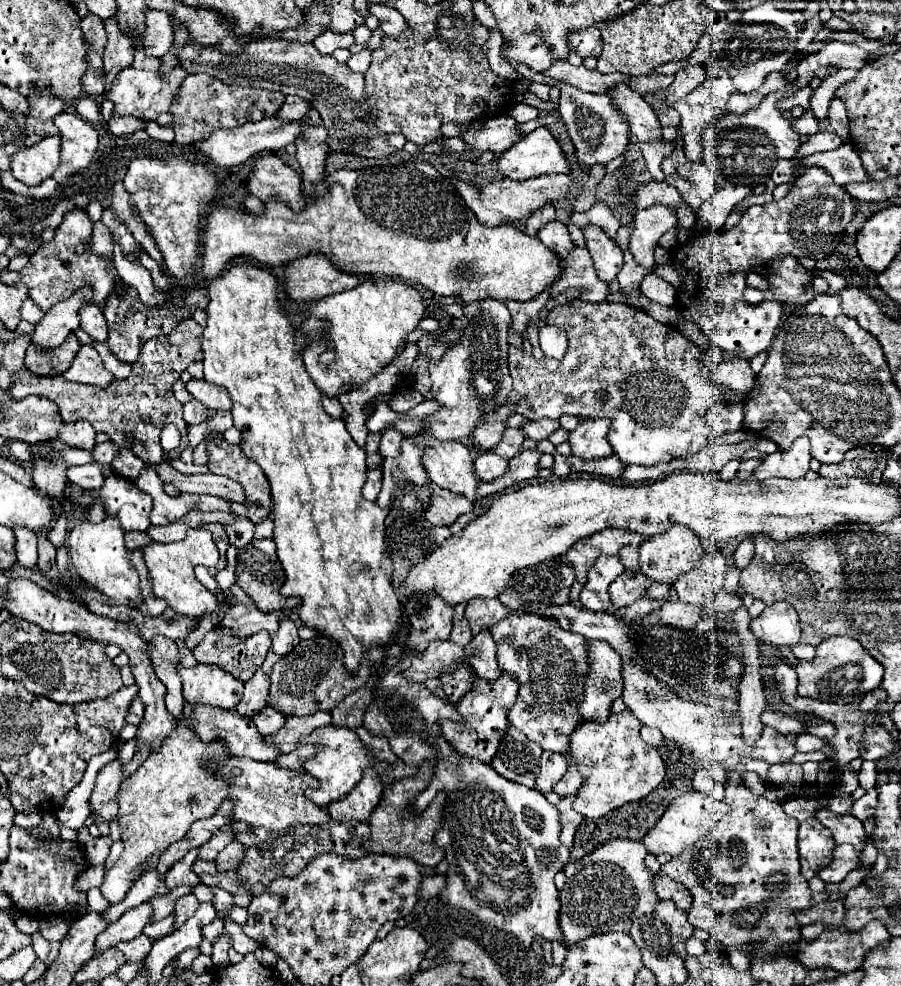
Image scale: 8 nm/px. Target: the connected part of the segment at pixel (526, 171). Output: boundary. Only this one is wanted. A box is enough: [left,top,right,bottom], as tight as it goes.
[498,128,570,180]

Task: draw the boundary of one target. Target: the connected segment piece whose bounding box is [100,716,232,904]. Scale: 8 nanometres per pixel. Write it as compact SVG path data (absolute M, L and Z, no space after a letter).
M180 718L176 730L162 742L160 750L152 752L140 768L124 780L118 792L118 820L122 826L124 850L118 862L106 870L104 882L100 886L102 896L110 904L118 904L130 886L134 884L134 870L140 868L156 850L164 852L172 842L186 836L192 822L216 814L220 802L228 796L228 782L216 778L212 768L202 766L202 762L220 762L230 758L230 750L224 740L202 742L196 730L190 726L190 718Z

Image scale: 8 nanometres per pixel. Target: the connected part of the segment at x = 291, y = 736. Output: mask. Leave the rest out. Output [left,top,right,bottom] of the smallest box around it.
[266,712,332,754]

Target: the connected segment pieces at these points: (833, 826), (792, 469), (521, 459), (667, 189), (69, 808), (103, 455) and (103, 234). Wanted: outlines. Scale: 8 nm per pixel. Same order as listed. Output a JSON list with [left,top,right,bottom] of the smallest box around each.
[[814,806,866,852],[754,438,810,482],[476,450,542,498],[634,182,684,210],[58,750,118,830],[92,440,120,464],[90,222,114,258]]

